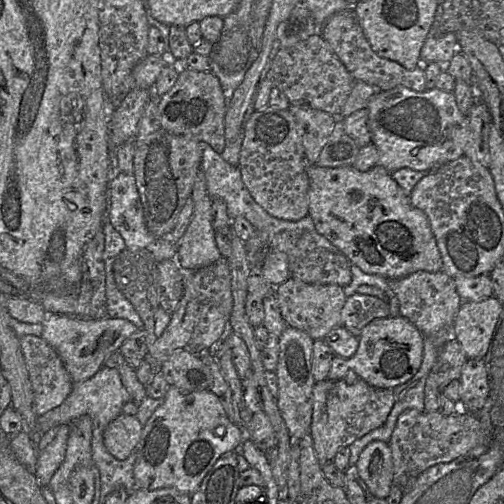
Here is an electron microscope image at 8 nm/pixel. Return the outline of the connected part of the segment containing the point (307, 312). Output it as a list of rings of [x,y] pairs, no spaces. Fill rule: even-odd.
[[[293,277],[275,288],[274,294],[286,324],[307,333],[313,340],[324,339],[334,328],[341,326],[341,311],[347,299],[343,287],[338,285],[308,284]]]

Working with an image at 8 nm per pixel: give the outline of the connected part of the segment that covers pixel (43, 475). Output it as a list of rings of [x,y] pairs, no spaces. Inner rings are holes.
[[[61,424],[37,439],[36,478],[41,487],[47,487],[64,460],[70,433],[69,424]]]

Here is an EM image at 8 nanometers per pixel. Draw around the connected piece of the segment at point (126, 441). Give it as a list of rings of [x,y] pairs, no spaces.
[[[120,414],[105,428],[104,446],[117,460],[125,460],[136,450],[142,429],[135,415]]]

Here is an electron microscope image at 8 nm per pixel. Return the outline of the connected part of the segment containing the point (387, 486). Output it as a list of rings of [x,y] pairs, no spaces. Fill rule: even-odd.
[[[370,442],[356,462],[359,476],[375,498],[387,498],[393,485],[393,461],[388,443]]]

